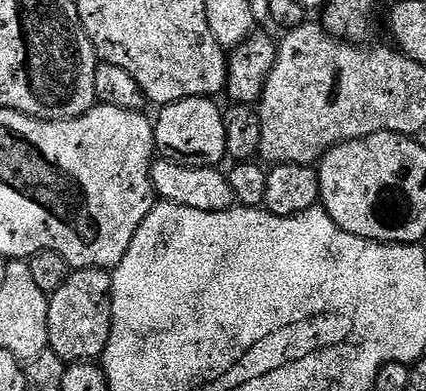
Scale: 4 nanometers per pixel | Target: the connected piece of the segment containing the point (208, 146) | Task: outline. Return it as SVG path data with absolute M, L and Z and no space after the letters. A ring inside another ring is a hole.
M200 96L164 105L155 116L153 133L160 159L170 160L180 167L216 168L227 160L227 130L225 113L217 109L218 101Z

